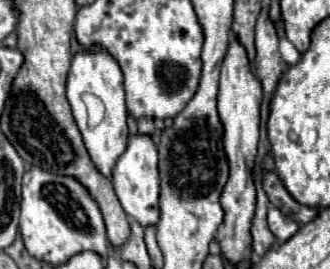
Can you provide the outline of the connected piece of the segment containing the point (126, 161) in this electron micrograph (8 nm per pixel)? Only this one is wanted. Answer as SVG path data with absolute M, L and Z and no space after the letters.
M130 135L126 151L118 157L112 171L112 185L124 211L134 217L142 227L156 225L160 219L160 179L158 179L158 151L150 135Z

